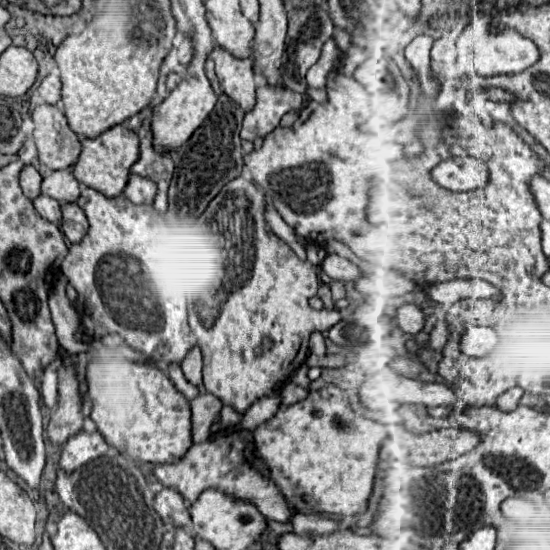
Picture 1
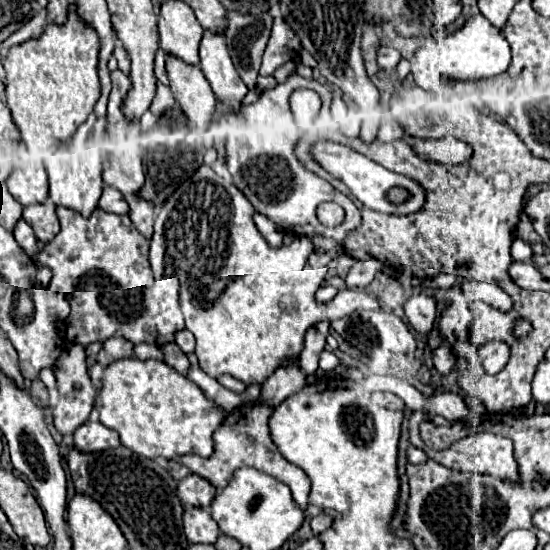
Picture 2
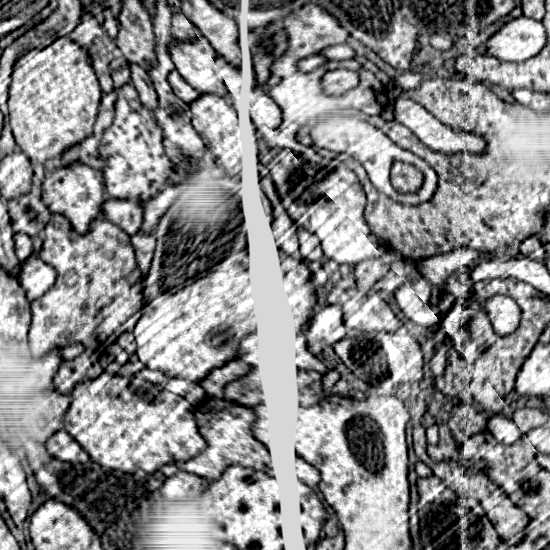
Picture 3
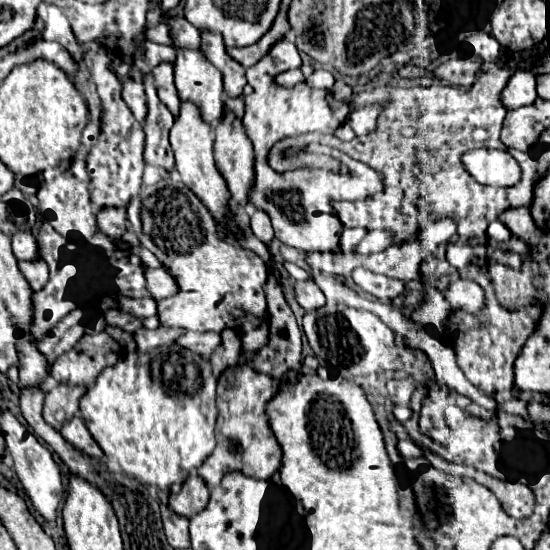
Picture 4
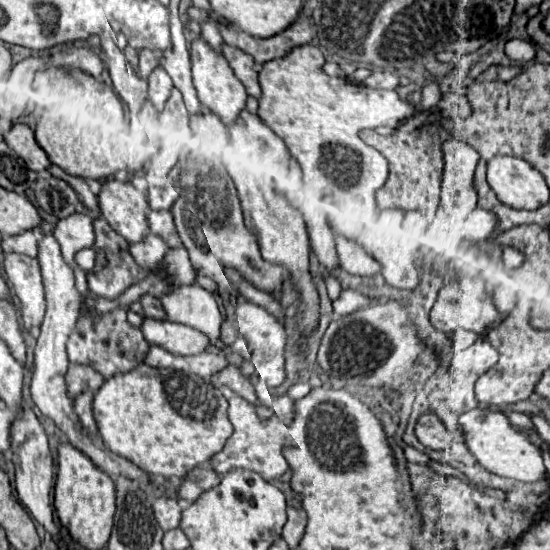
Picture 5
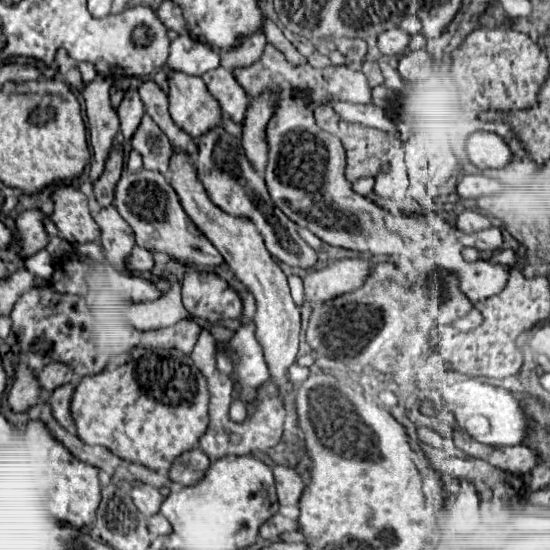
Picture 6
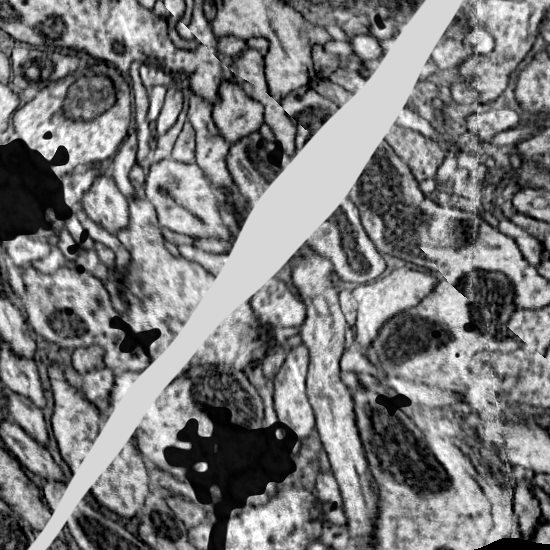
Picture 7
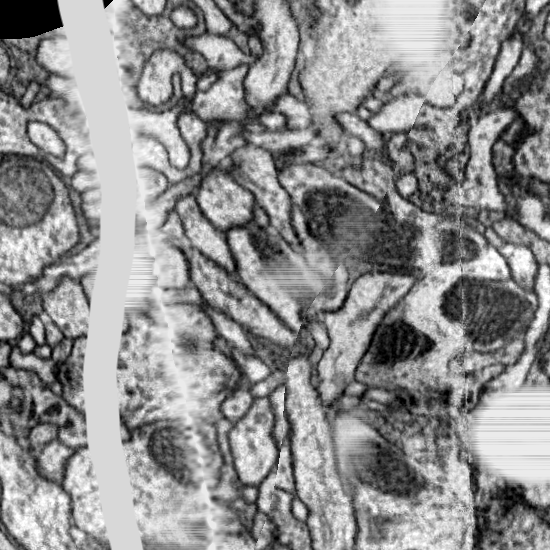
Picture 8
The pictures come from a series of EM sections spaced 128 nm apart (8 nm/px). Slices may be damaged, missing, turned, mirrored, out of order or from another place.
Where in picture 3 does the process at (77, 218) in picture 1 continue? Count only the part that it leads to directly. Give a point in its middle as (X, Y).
(28, 215)

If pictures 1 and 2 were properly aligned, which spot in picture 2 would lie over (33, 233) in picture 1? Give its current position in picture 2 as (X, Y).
(5, 249)

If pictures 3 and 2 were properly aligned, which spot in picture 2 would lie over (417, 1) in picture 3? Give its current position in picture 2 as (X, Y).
(379, 19)

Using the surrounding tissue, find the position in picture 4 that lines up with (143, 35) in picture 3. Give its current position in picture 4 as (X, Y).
(131, 29)

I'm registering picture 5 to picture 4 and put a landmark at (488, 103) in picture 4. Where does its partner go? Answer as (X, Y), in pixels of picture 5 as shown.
(521, 109)

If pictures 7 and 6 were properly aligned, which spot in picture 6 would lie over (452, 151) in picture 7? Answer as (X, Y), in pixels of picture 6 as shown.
(397, 133)

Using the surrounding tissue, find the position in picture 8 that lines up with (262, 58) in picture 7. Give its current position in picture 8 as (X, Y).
(263, 135)

